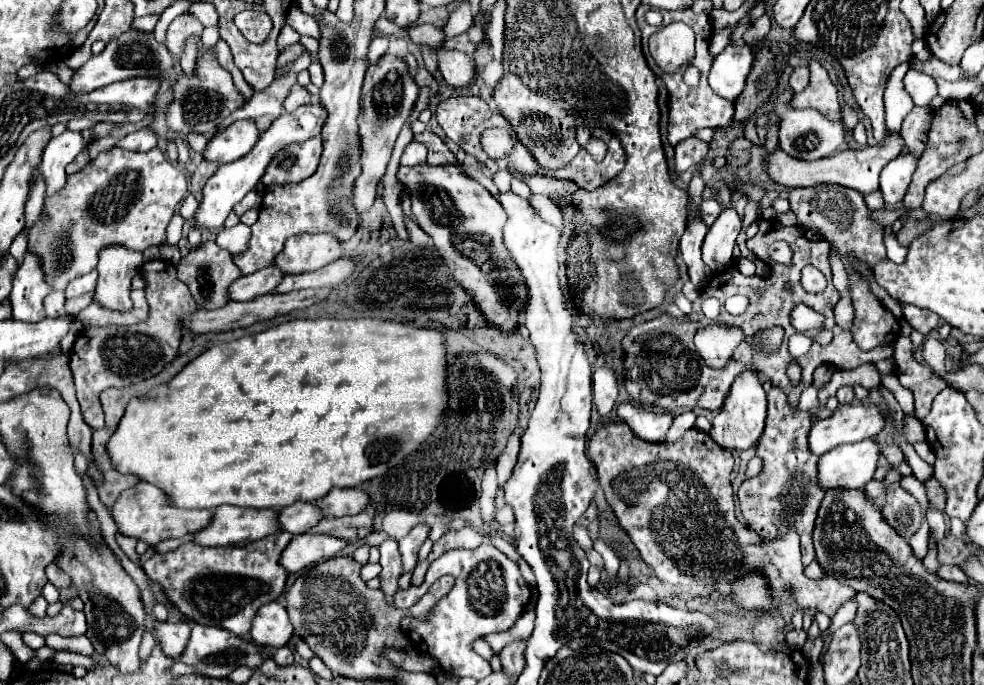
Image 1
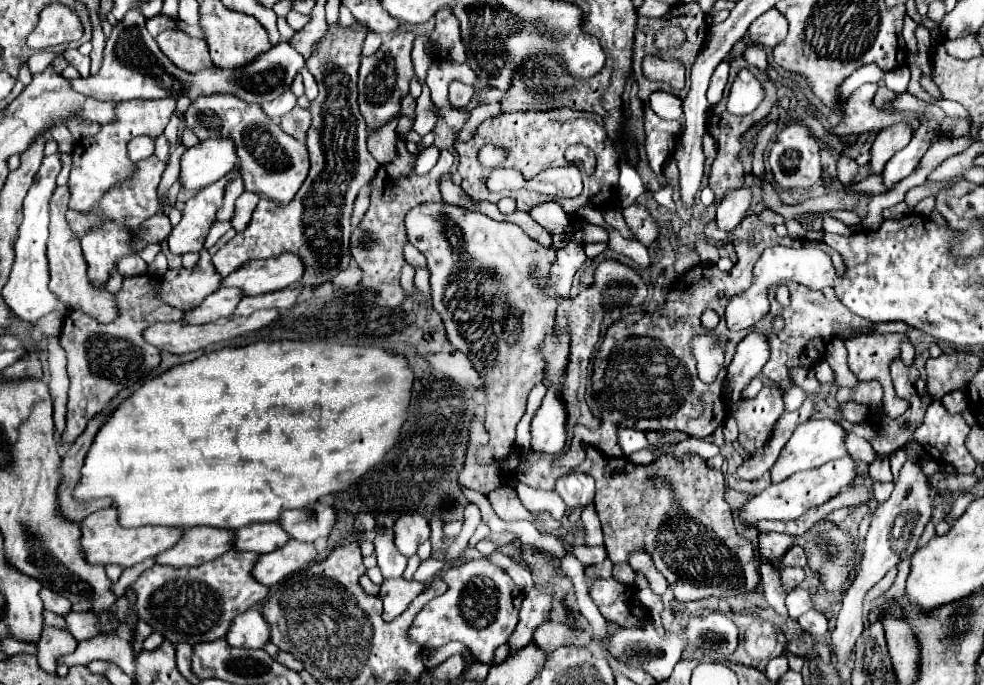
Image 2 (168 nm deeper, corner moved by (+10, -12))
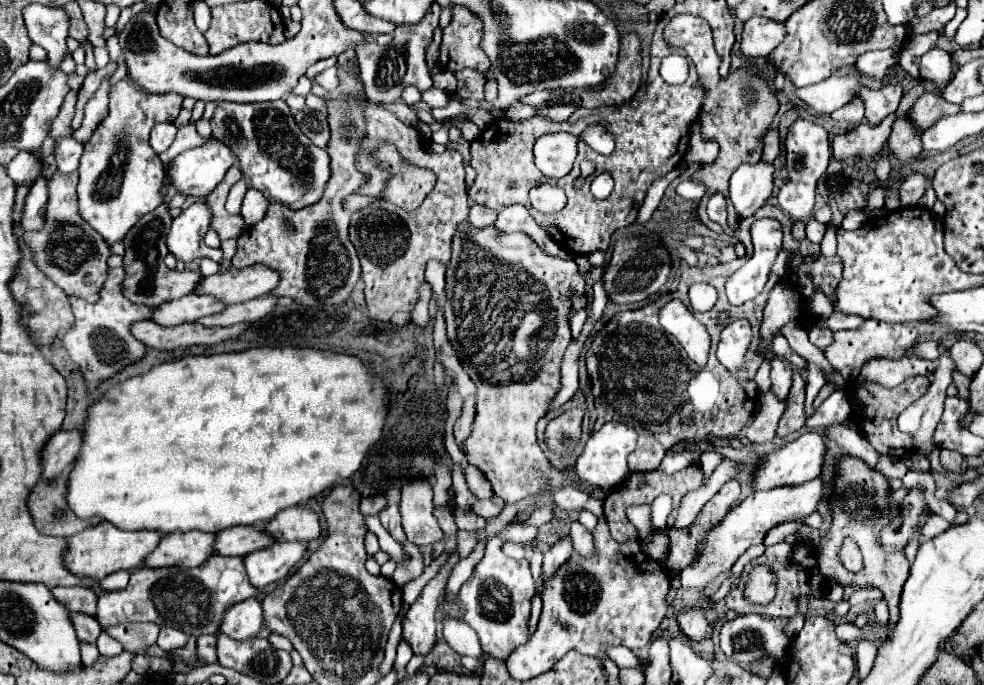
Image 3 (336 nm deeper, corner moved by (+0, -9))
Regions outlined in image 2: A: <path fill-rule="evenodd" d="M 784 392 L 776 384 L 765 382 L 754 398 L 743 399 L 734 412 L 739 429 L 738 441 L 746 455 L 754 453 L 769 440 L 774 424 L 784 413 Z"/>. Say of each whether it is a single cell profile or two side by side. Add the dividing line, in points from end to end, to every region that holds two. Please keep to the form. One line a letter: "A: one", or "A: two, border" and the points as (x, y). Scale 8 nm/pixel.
A: one

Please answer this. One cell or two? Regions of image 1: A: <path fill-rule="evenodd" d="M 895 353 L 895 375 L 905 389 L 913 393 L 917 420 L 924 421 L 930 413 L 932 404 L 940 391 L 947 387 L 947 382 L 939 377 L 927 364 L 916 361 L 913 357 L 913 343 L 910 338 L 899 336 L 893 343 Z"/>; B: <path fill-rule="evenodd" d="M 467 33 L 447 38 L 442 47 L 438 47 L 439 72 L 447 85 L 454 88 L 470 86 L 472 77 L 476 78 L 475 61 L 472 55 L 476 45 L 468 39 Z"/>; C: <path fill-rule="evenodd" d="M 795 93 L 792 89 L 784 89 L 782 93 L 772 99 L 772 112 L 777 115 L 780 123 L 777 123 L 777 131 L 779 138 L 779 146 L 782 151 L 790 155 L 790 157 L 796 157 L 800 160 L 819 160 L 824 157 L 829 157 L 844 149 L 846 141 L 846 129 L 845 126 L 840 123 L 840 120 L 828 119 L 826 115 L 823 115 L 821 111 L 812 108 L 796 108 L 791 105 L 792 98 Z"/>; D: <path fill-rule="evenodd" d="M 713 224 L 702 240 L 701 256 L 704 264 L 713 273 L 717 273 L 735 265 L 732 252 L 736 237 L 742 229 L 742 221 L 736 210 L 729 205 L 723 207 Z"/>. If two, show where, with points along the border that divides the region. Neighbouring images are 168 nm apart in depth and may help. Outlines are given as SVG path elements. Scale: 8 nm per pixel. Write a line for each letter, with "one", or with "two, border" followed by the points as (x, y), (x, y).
A: one
B: two, border (442, 46), (460, 50), (471, 57)
C: one
D: one

